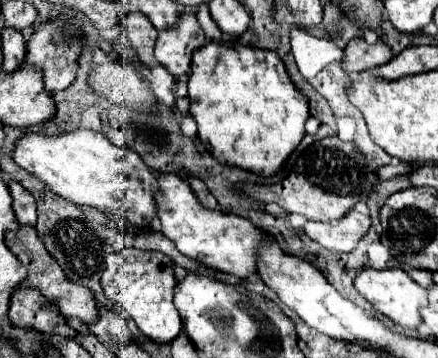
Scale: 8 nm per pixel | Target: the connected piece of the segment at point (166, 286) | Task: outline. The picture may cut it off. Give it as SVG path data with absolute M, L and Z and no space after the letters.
M123 248L121 252L107 254L105 258L105 270L101 276L101 286L107 298L115 300L137 324L137 328L149 336L153 342L171 342L181 332L181 316L173 304L173 290L177 286L177 278L173 274L173 260L161 252L145 252L139 248Z

